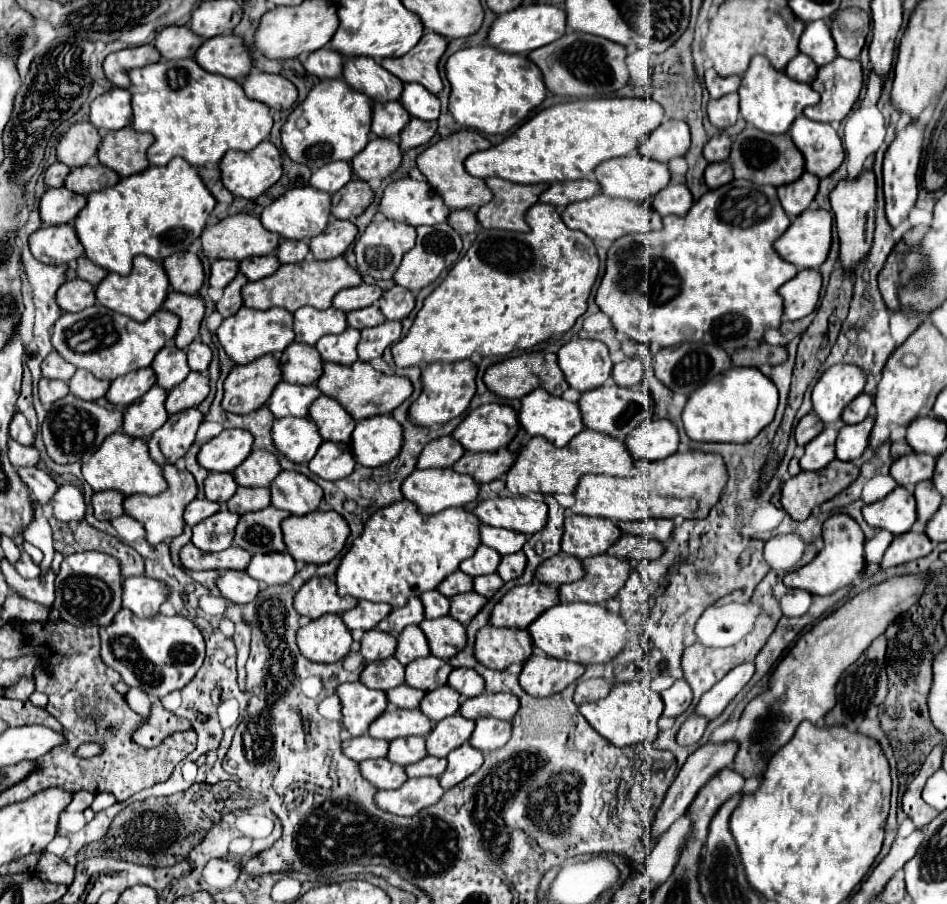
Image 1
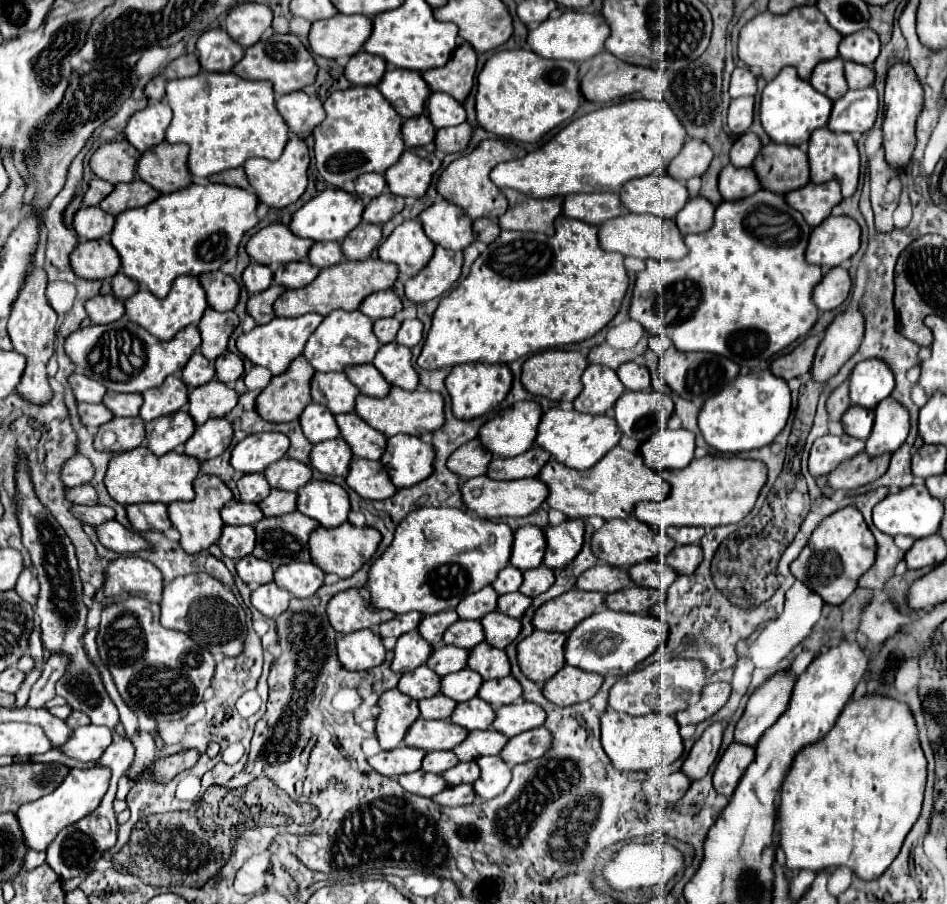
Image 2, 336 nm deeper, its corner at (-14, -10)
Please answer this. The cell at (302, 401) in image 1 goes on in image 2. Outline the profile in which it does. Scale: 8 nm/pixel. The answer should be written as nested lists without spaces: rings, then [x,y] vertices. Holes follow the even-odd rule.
[[[310,403],[300,415],[300,425],[310,443],[336,439],[340,435],[334,415],[320,403]]]

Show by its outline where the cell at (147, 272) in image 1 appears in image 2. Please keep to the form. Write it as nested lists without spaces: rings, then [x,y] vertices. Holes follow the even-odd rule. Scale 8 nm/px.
[[[182,275],[174,281],[170,293],[164,299],[158,299],[156,295],[152,295],[146,289],[140,289],[138,293],[134,293],[130,299],[124,301],[126,307],[126,317],[134,323],[138,323],[140,327],[144,327],[148,333],[152,333],[154,337],[168,341],[172,339],[180,329],[188,327],[188,325],[196,325],[202,317],[202,313],[206,311],[208,303],[206,303],[206,295],[204,289],[200,287],[200,281],[196,277],[188,277]]]

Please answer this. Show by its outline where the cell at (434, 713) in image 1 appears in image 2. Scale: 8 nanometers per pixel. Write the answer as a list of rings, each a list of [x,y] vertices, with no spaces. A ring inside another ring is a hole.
[[[474,697],[470,701],[458,703],[454,713],[452,713],[452,723],[460,725],[460,727],[464,727],[468,731],[488,729],[492,721],[494,721],[494,711],[480,697]]]

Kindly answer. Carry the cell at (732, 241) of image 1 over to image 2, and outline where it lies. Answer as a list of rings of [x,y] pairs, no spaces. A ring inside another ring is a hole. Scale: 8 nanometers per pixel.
[[[760,189],[750,197],[744,199],[736,199],[736,201],[722,201],[716,209],[716,217],[714,217],[714,225],[712,229],[704,231],[704,233],[690,233],[684,237],[686,247],[690,249],[686,257],[682,257],[680,261],[656,261],[656,259],[646,259],[646,269],[642,269],[640,273],[636,273],[636,285],[634,285],[634,293],[632,293],[632,301],[630,301],[630,309],[628,315],[630,319],[638,321],[644,325],[644,329],[650,335],[668,335],[670,341],[674,343],[676,349],[680,351],[708,351],[708,353],[716,353],[716,355],[724,355],[728,359],[732,359],[738,365],[748,365],[748,367],[758,367],[760,361],[768,361],[772,355],[780,353],[782,349],[786,349],[790,343],[794,343],[798,337],[806,337],[808,331],[812,329],[812,325],[816,323],[818,317],[818,309],[812,303],[812,289],[818,285],[818,281],[822,279],[822,267],[820,265],[808,265],[804,261],[804,251],[808,245],[808,237],[810,237],[810,227],[804,221],[804,217],[792,209],[782,195],[776,195],[772,191]]]

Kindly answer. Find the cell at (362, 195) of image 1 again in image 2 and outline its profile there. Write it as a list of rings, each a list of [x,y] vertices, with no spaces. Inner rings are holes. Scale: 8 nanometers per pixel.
[[[384,191],[382,195],[378,195],[376,199],[372,199],[366,209],[364,209],[364,221],[366,223],[374,223],[374,225],[382,225],[386,221],[390,221],[396,213],[400,213],[404,209],[404,199]]]

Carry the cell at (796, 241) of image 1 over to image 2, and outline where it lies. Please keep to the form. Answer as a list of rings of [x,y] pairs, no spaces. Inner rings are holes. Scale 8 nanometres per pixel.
[[[828,217],[810,235],[806,261],[832,269],[848,261],[860,247],[860,227],[852,217]]]

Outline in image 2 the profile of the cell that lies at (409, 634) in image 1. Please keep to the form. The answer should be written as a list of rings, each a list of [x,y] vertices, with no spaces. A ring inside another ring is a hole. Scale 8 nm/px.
[[[440,645],[430,653],[426,665],[434,673],[444,677],[448,673],[456,673],[456,671],[464,669],[466,667],[466,659],[468,659],[468,651],[464,651],[460,647],[452,647],[452,645]]]

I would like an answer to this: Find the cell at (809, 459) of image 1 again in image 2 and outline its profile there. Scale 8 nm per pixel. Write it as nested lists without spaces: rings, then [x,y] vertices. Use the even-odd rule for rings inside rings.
[[[824,435],[816,439],[810,449],[810,461],[808,461],[810,473],[814,477],[828,475],[840,463],[852,459],[860,451],[864,451],[864,441],[860,439],[854,439],[850,435],[840,435],[840,437]]]

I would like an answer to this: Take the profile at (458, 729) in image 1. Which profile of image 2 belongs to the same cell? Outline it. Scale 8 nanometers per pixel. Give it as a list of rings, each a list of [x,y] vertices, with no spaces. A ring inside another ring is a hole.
[[[494,729],[470,731],[468,737],[460,745],[456,745],[452,751],[460,761],[476,761],[478,757],[484,757],[484,755],[498,755],[506,745],[506,741],[508,737]]]

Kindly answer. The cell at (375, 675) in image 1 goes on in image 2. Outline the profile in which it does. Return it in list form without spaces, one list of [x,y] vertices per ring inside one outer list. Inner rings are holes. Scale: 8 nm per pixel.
[[[426,665],[416,667],[414,671],[408,671],[400,677],[398,689],[404,695],[410,695],[412,699],[426,699],[426,697],[434,697],[440,691],[440,677],[430,671]]]

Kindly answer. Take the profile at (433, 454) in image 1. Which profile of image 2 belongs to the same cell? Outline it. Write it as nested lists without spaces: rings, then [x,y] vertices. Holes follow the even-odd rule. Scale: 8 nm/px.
[[[472,439],[468,445],[456,449],[448,457],[448,467],[452,473],[456,473],[466,481],[470,477],[484,475],[490,461],[492,461],[492,453],[484,449],[478,439]]]

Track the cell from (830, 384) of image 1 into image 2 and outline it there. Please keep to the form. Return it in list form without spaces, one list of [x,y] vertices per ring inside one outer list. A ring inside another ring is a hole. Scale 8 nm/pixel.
[[[880,359],[860,361],[850,373],[850,401],[864,409],[874,409],[894,389],[894,375]]]

